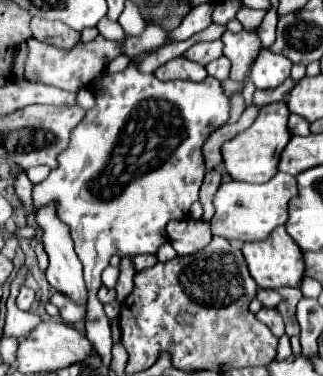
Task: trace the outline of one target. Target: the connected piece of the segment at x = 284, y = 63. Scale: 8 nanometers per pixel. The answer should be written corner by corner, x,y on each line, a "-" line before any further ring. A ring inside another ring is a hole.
263,49
257,61
253,63
249,77
257,89
271,89
271,87
279,87
289,77
291,67
293,63
287,57

